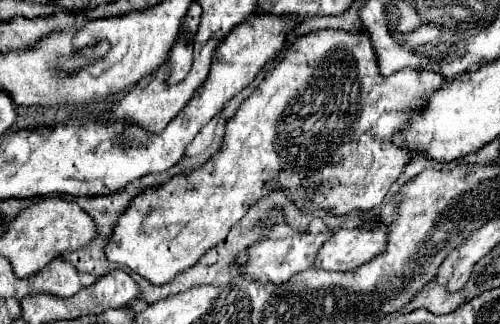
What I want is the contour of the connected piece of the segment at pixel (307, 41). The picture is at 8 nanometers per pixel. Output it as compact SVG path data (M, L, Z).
M320 29L296 37L286 55L266 73L260 87L256 87L252 95L242 101L234 117L228 119L220 151L204 165L182 171L166 183L148 187L148 191L142 191L126 207L104 247L106 259L132 269L152 285L170 283L178 273L196 265L260 197L274 189L288 189L292 203L296 203L302 213L322 209L342 217L354 209L370 211L382 203L390 185L410 161L408 151L394 145L394 133L412 119L426 97L442 85L444 77L434 71L402 69L390 77L382 77L366 33Z

